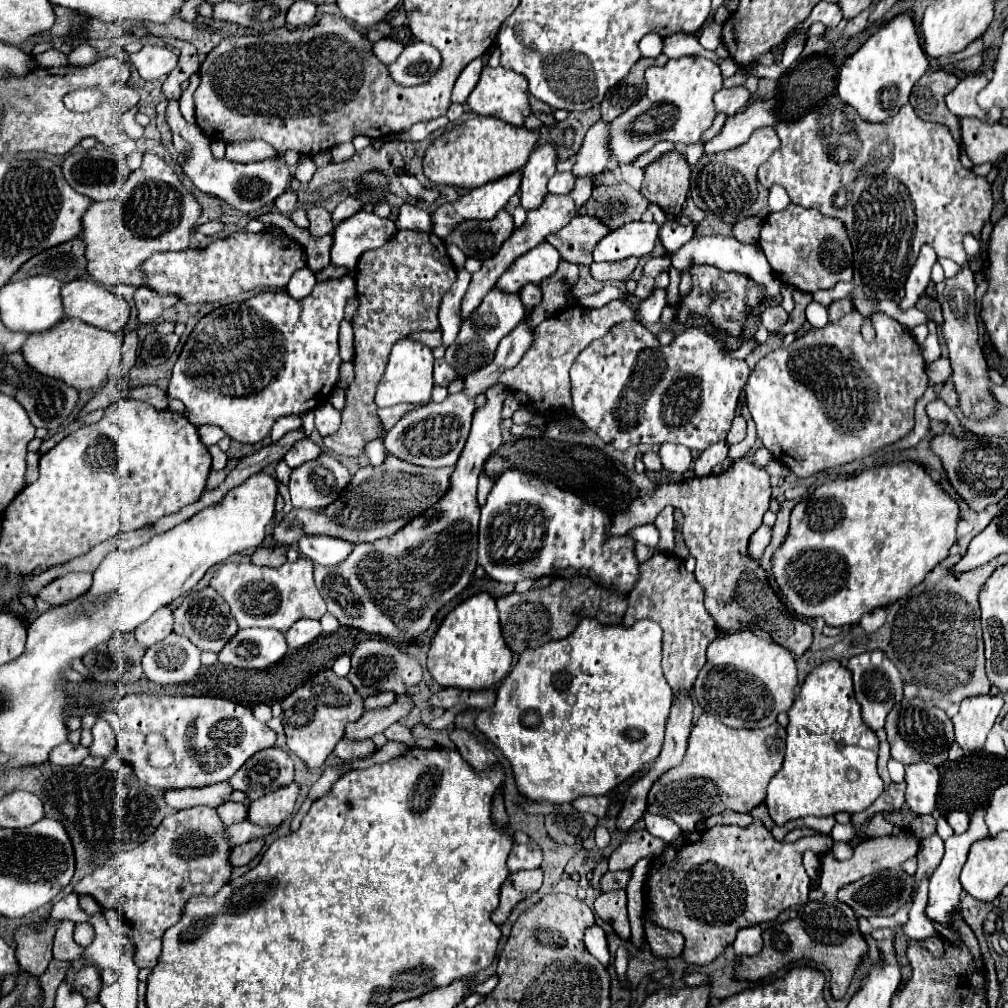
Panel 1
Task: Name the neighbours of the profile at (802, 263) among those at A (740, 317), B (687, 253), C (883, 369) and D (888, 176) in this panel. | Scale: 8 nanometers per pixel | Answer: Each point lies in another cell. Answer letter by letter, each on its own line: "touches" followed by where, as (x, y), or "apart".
A: apart
B: touches (769, 263)
C: apart
D: touches (841, 223)

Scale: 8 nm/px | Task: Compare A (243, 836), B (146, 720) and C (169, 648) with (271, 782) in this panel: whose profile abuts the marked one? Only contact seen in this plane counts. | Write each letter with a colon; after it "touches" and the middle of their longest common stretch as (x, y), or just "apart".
A: apart
B: touches (247, 760)
C: apart

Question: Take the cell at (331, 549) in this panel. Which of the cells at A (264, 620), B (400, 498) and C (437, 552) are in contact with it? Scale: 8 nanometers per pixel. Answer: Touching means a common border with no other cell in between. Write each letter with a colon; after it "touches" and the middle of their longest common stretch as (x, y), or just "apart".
A: touches (307, 558)
B: touches (324, 534)
C: touches (337, 562)

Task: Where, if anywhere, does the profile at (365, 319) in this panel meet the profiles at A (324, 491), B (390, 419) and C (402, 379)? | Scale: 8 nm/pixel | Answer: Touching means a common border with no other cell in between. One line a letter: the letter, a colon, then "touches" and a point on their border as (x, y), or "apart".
A: touches (335, 456)
B: touches (380, 420)
C: touches (383, 368)

